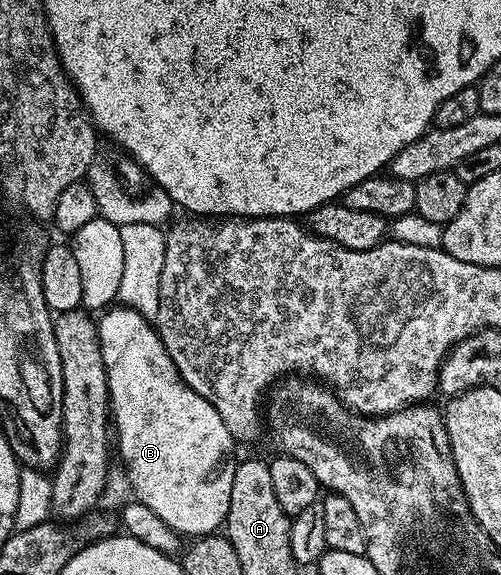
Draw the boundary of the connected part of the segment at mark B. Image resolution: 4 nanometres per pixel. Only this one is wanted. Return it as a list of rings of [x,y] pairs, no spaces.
[[[123,306],[109,307],[100,317],[97,336],[108,379],[110,424],[114,429],[115,447],[116,444],[120,447],[120,460],[136,491],[133,492],[135,499],[141,500],[181,537],[199,538],[223,529],[230,510],[231,487],[238,463],[238,456],[235,456],[237,445],[230,430],[226,430],[226,422],[222,422],[218,410],[214,410],[202,394],[195,392],[181,378],[149,317]]]

